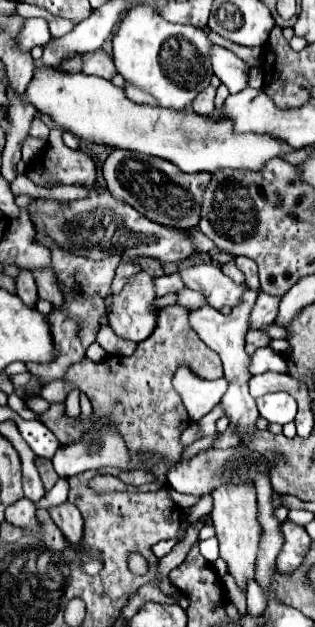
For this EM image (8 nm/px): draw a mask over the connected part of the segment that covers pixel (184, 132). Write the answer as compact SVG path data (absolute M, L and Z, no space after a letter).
M40 66L24 94L40 114L48 114L60 126L78 138L124 150L164 158L176 164L182 172L214 172L218 168L248 168L260 170L270 158L290 152L286 142L260 134L234 134L232 122L200 116L194 110L160 110L140 106L126 98L124 90L100 76L64 74L50 66Z

